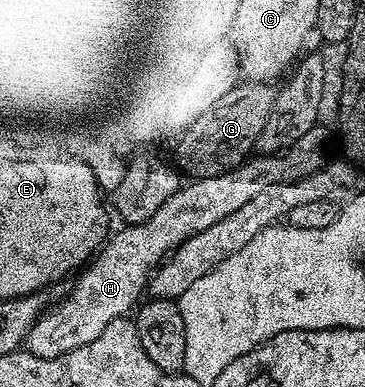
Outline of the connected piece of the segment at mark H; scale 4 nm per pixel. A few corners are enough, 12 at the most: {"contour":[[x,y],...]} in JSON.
{"contour":[[316,124],[284,153],[186,181],[122,225],[25,338],[29,353],[91,344],[138,305],[154,267],[273,184],[325,165]]}

